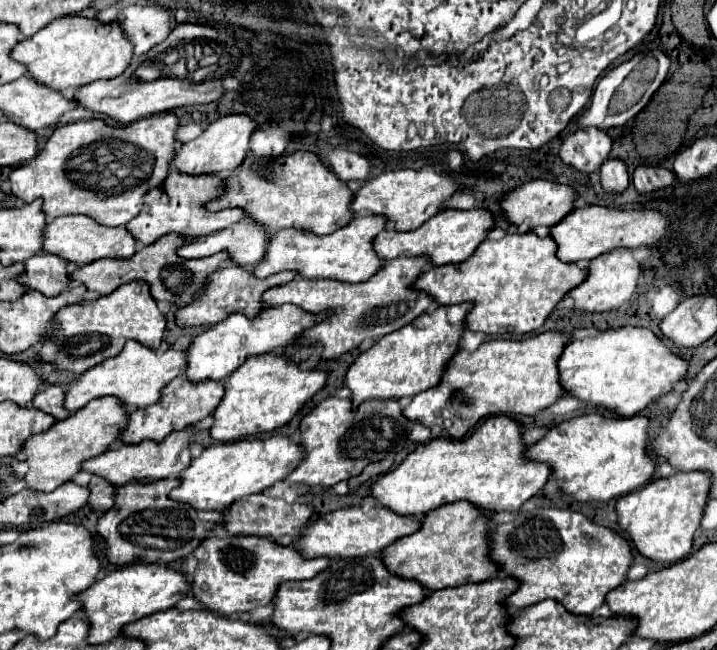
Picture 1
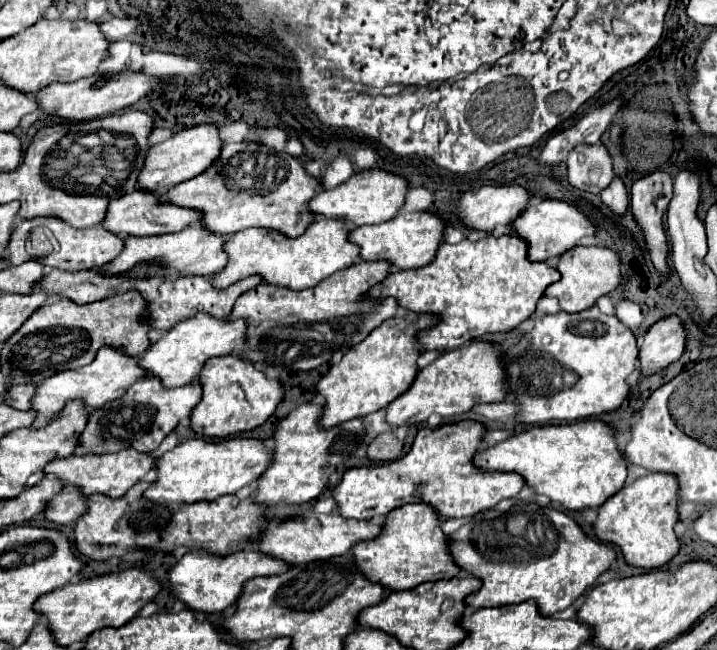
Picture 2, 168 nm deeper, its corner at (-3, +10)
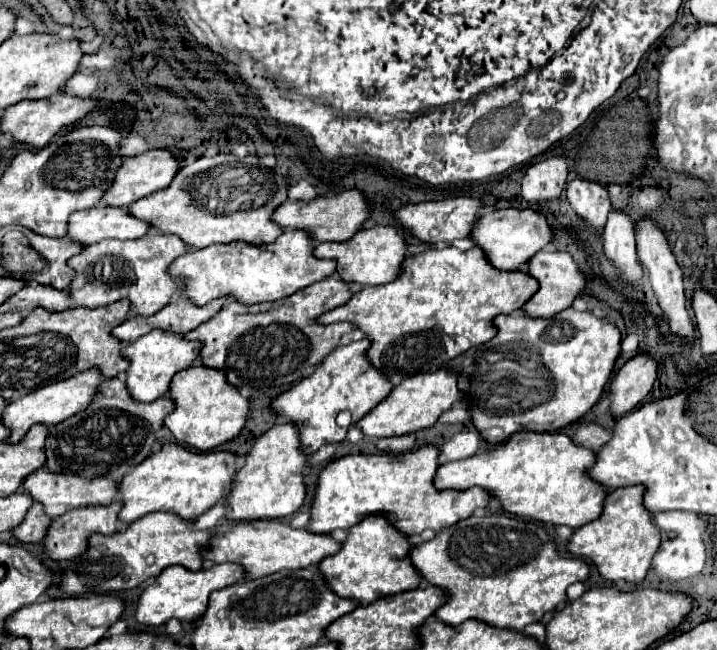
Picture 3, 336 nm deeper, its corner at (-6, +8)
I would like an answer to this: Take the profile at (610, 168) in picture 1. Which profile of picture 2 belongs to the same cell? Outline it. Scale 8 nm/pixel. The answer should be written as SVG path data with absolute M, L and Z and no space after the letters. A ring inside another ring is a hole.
M618 177L612 179L612 183L600 193L600 197L602 197L602 203L608 209L612 209L616 215L626 213L626 209L628 209L628 191Z

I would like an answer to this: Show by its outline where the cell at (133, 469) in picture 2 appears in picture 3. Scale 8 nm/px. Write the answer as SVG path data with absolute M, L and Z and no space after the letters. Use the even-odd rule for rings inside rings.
M39 469L25 479L23 487L35 501L43 503L45 513L49 517L57 517L57 515L63 515L65 511L81 507L81 505L91 505L91 503L109 505L109 503L113 503L115 493L119 491L119 481L115 481L107 475L97 475L95 479L85 479L85 477L73 475L73 473L53 473L49 469Z

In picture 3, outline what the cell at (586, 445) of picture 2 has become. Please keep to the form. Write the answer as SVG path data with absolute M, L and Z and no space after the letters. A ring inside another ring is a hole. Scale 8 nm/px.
M519 431L491 451L443 463L435 485L437 489L469 489L477 485L501 499L503 511L511 515L577 529L597 519L605 507L607 489L589 475L593 463L597 463L597 453L575 443L565 433Z

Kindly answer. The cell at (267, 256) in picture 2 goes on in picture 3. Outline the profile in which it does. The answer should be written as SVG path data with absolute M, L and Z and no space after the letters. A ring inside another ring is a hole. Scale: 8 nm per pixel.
M285 229L285 233L275 243L267 245L233 241L211 245L205 249L193 249L173 261L171 275L187 279L183 295L199 305L205 305L211 299L223 295L233 295L237 301L243 301L247 305L261 301L277 301L335 273L337 263L333 259L317 259L313 255L315 247L317 241L313 241L313 235L309 235L309 231Z

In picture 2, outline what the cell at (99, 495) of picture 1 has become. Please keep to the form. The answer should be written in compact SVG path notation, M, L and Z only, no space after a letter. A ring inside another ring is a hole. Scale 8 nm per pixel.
M66 485L44 509L44 519L56 525L72 525L86 509L86 497L72 485Z

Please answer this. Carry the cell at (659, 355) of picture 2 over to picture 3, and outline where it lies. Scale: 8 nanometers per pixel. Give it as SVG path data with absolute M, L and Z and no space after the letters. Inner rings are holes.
M639 353L629 359L611 381L611 411L615 415L637 407L657 379L657 359Z

